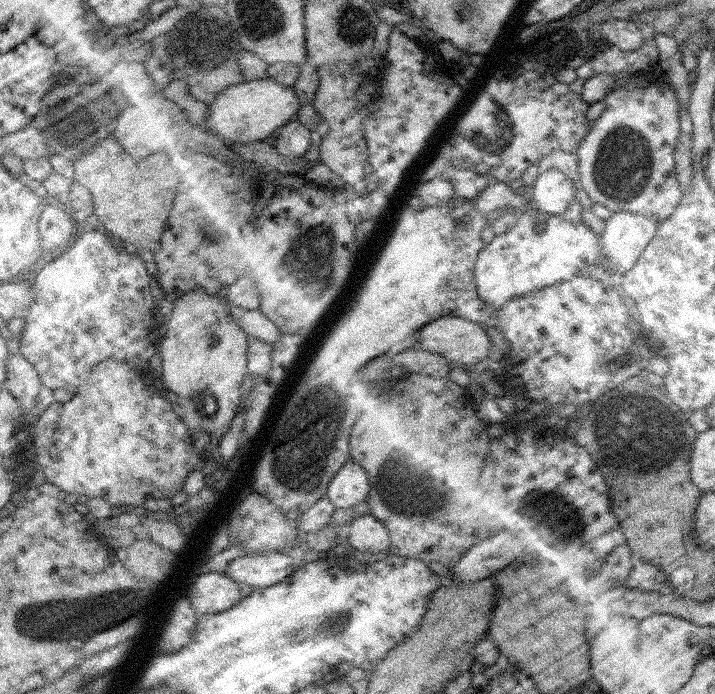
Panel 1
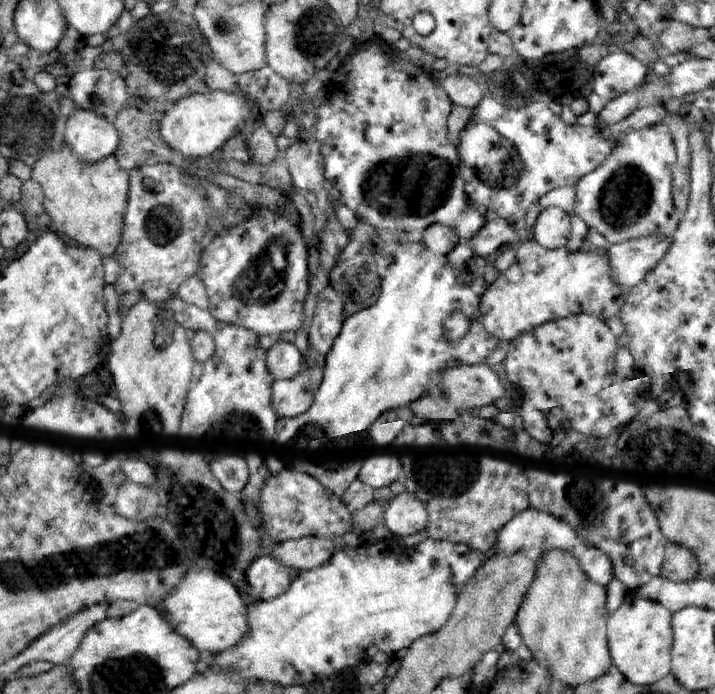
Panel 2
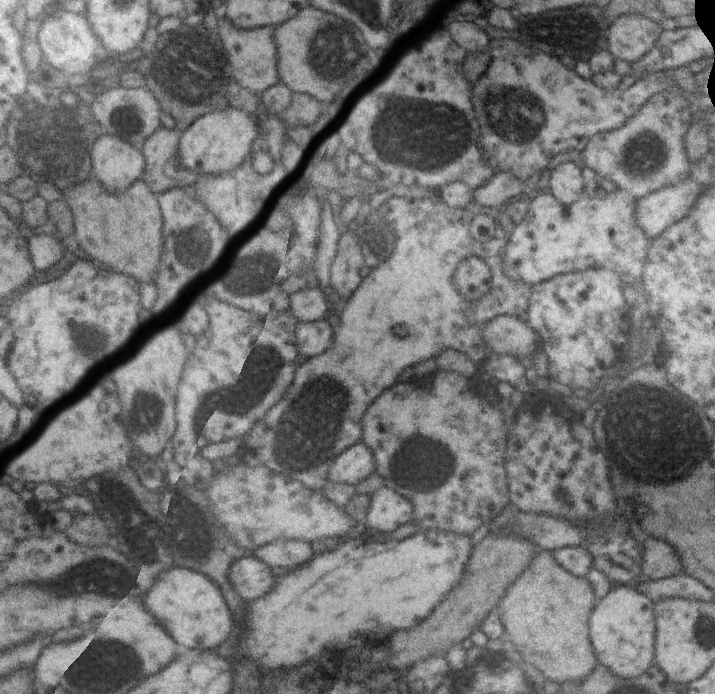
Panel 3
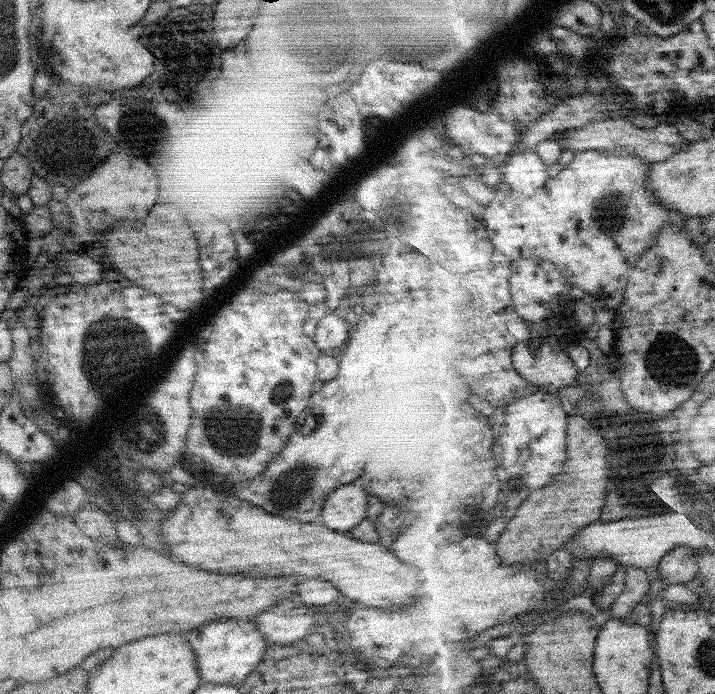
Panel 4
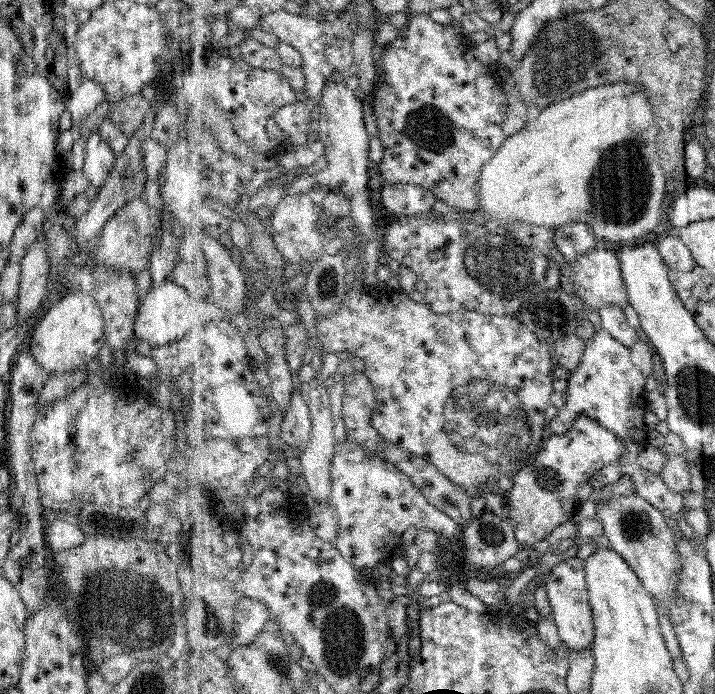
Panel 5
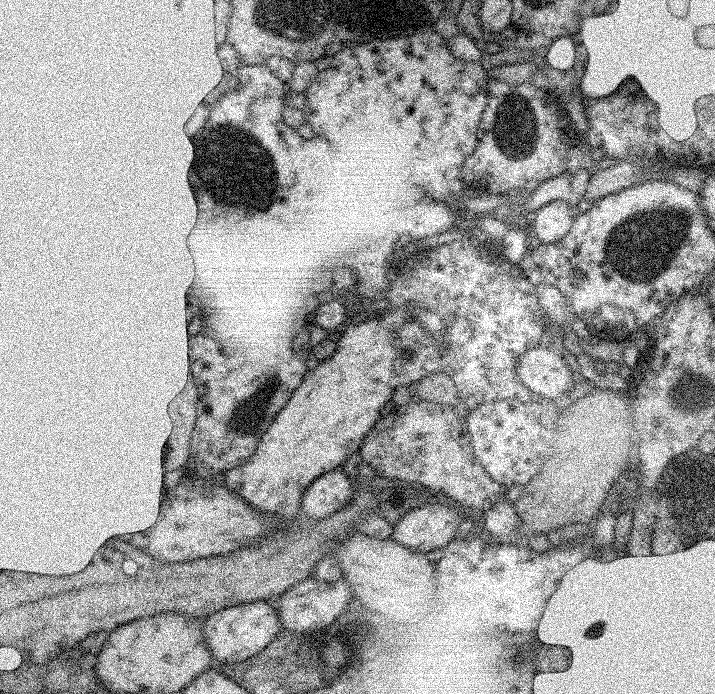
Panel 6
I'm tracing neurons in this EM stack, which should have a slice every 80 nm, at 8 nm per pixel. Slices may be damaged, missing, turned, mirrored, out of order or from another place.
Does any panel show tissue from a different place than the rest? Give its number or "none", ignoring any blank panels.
5

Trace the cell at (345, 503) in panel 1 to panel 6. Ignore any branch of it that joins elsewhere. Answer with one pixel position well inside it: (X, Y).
(330, 494)

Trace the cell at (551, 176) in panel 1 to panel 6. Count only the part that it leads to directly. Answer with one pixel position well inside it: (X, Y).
(553, 222)

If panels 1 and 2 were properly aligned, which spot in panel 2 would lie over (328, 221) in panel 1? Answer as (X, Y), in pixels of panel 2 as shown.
(290, 229)

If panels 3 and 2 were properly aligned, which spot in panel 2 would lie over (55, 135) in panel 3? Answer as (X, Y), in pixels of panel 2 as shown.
(27, 117)

